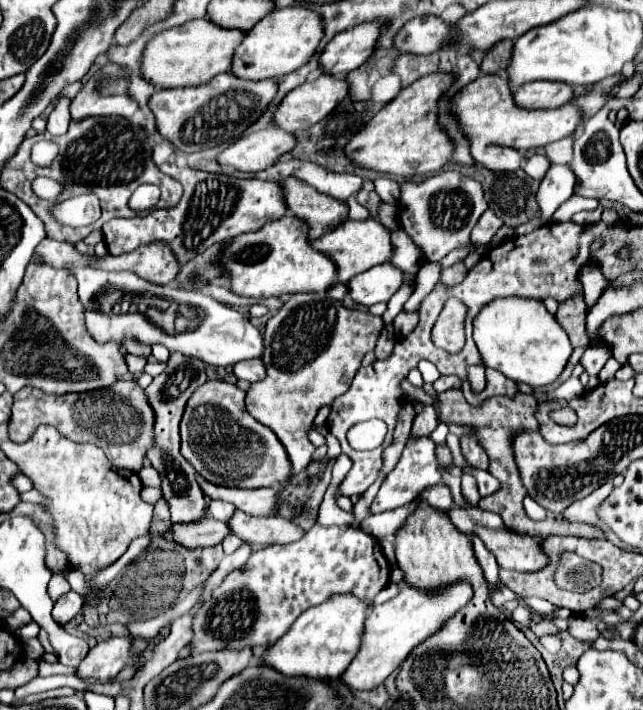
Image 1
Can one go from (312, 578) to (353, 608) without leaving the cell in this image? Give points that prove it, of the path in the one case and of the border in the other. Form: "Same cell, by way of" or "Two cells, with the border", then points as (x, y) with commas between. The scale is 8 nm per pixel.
Two cells, with the border (289, 629), (301, 616), (301, 613), (304, 613), (311, 607), (325, 603), (325, 601), (338, 594), (354, 594), (359, 601), (372, 605)

